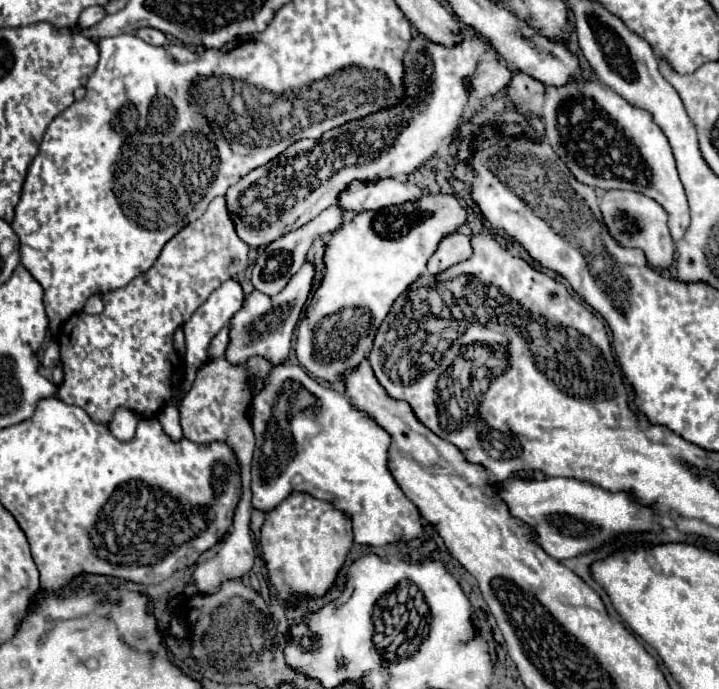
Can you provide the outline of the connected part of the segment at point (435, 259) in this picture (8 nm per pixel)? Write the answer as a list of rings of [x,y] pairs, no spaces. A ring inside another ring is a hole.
[[[454,233],[442,239],[438,251],[430,257],[428,261],[428,273],[430,275],[438,275],[442,271],[446,271],[448,267],[466,261],[472,255],[472,247],[470,247],[470,237],[464,233]]]

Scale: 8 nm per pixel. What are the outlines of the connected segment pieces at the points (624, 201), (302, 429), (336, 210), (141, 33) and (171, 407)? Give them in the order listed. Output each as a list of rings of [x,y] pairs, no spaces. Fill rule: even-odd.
[[[606,191],[600,199],[600,211],[610,235],[624,247],[638,247],[646,253],[648,265],[668,269],[674,261],[674,243],[668,231],[668,215],[660,203],[636,191]]]
[[[276,365],[270,375],[264,379],[264,387],[262,391],[254,397],[252,401],[252,425],[254,425],[254,435],[256,435],[256,451],[254,451],[254,461],[252,461],[252,507],[260,509],[260,511],[272,511],[276,505],[280,505],[292,491],[304,491],[310,493],[312,497],[318,497],[322,501],[330,501],[336,509],[344,511],[346,515],[352,517],[352,525],[354,525],[354,541],[360,545],[368,545],[368,547],[384,547],[388,543],[394,543],[398,539],[402,541],[410,541],[410,539],[418,539],[424,533],[428,533],[428,529],[422,525],[422,517],[418,513],[418,509],[414,507],[414,503],[402,493],[402,489],[398,487],[398,483],[394,481],[386,459],[388,459],[388,447],[390,447],[390,435],[380,429],[366,413],[358,411],[356,407],[350,405],[350,401],[336,393],[334,389],[326,389],[322,387],[318,381],[314,381],[300,365]]]
[[[332,205],[332,207],[328,207],[326,211],[322,211],[316,219],[312,219],[310,223],[306,223],[304,227],[300,227],[300,229],[296,229],[296,231],[290,231],[290,233],[282,235],[280,239],[272,241],[270,245],[266,245],[266,247],[260,251],[260,255],[258,255],[258,259],[256,259],[256,265],[254,265],[254,269],[252,269],[252,283],[254,283],[254,287],[256,287],[258,291],[270,295],[270,297],[274,297],[276,293],[280,293],[280,291],[286,287],[286,283],[290,281],[290,277],[292,277],[292,275],[302,267],[302,263],[306,261],[306,253],[308,253],[310,245],[314,243],[314,239],[320,237],[320,235],[324,235],[324,233],[328,233],[328,231],[334,231],[338,225],[342,225],[342,215],[344,215],[344,211],[342,211],[338,205]]]
[[[152,27],[138,29],[136,35],[138,35],[140,39],[144,39],[146,43],[150,43],[150,45],[166,45],[166,43],[168,43],[166,35],[164,35],[162,31],[158,31],[158,29],[152,29]]]
[[[172,401],[172,403],[166,403],[166,407],[158,413],[158,419],[164,427],[164,431],[174,439],[182,439],[182,427],[180,427],[180,415],[178,415],[178,403]]]

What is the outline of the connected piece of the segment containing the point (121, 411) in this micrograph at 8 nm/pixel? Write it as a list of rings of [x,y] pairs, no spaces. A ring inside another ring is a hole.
[[[118,407],[114,411],[114,417],[112,421],[108,423],[110,427],[110,433],[114,437],[118,437],[120,441],[130,441],[134,437],[134,431],[136,431],[136,423],[138,423],[138,415],[126,407]]]

